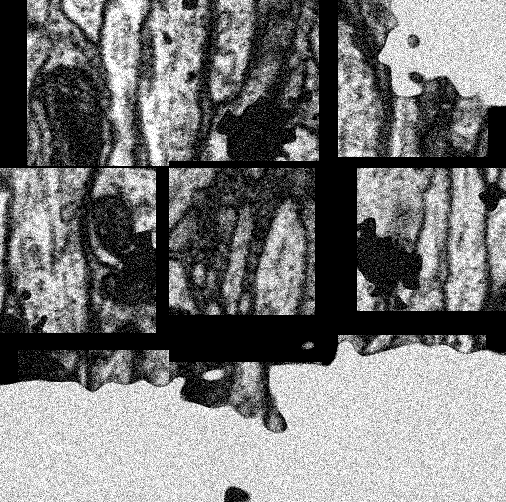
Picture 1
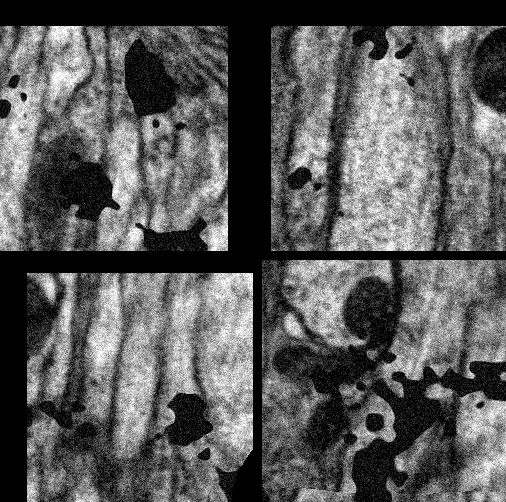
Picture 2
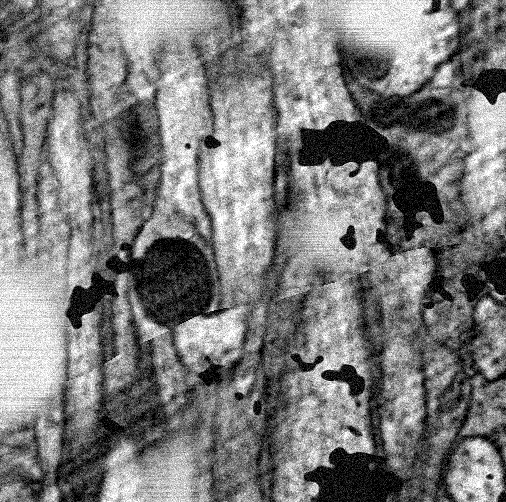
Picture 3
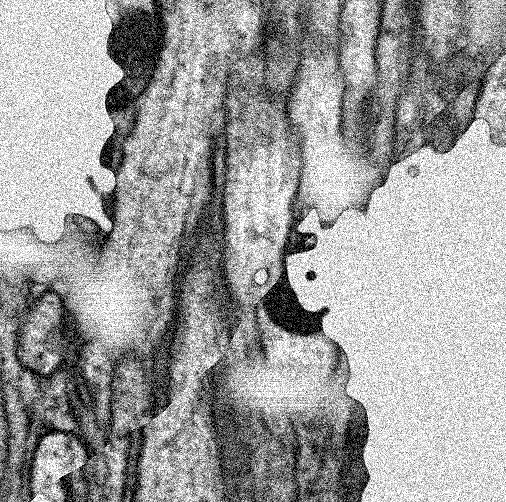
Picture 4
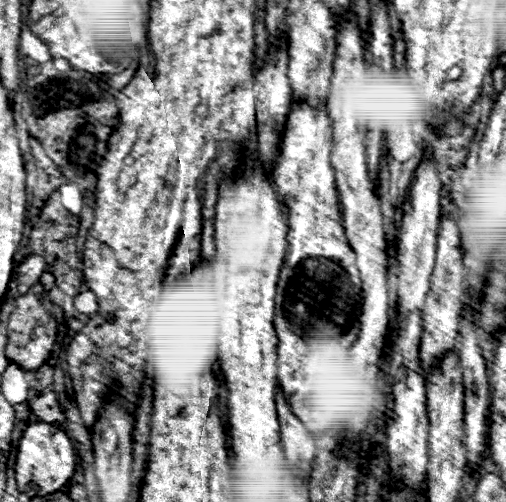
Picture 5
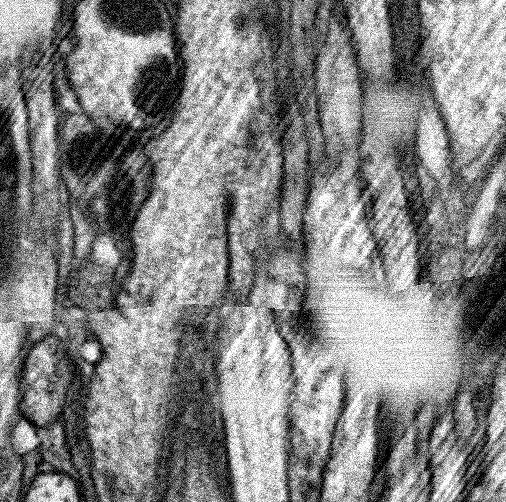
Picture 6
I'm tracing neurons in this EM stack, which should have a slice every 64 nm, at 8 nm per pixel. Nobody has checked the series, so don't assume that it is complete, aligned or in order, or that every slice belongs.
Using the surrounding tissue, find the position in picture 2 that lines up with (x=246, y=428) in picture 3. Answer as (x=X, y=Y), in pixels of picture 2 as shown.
(x=460, y=225)

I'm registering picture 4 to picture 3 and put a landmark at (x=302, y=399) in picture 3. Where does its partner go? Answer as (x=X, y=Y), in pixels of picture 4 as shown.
(x=208, y=417)

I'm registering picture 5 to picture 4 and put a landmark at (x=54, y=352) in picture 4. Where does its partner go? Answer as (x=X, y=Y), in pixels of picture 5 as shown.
(x=38, y=344)

